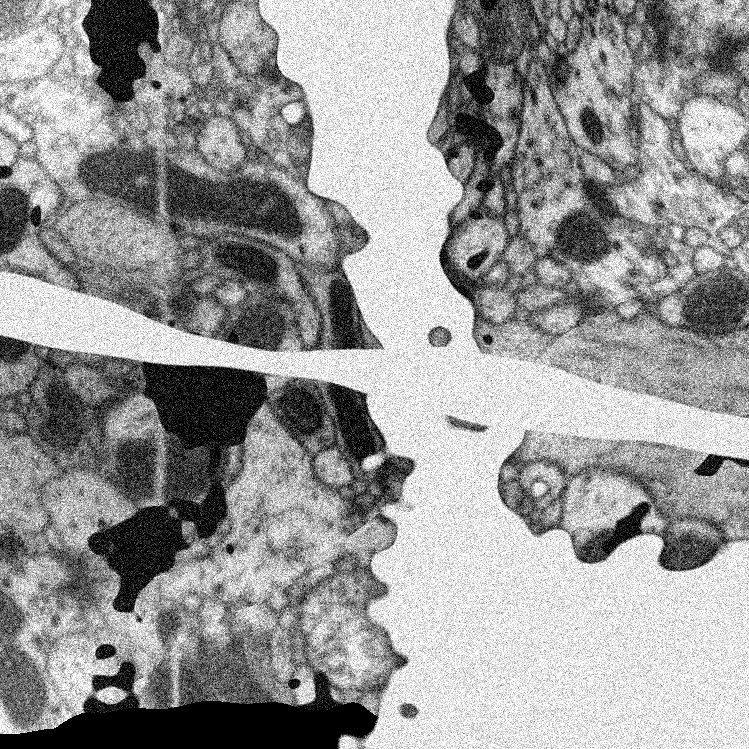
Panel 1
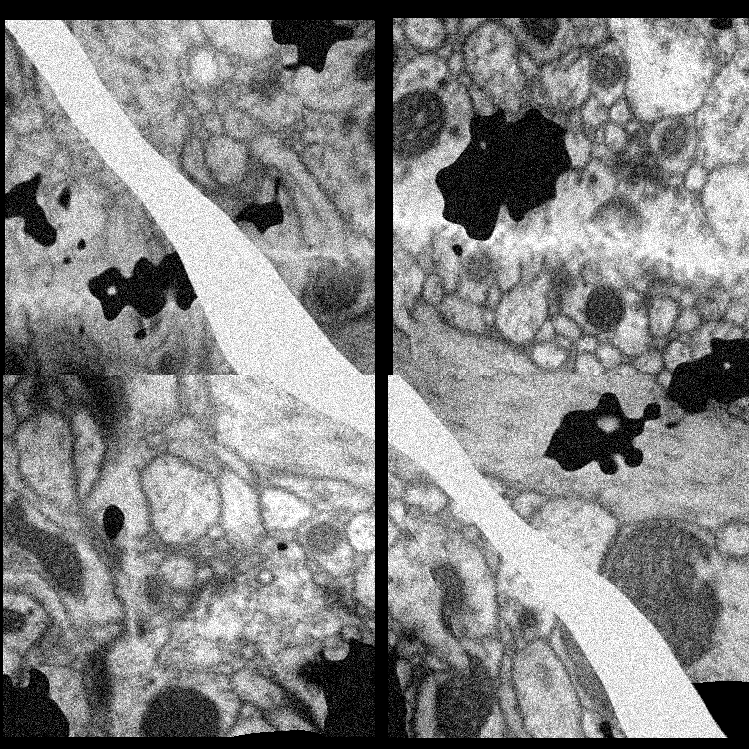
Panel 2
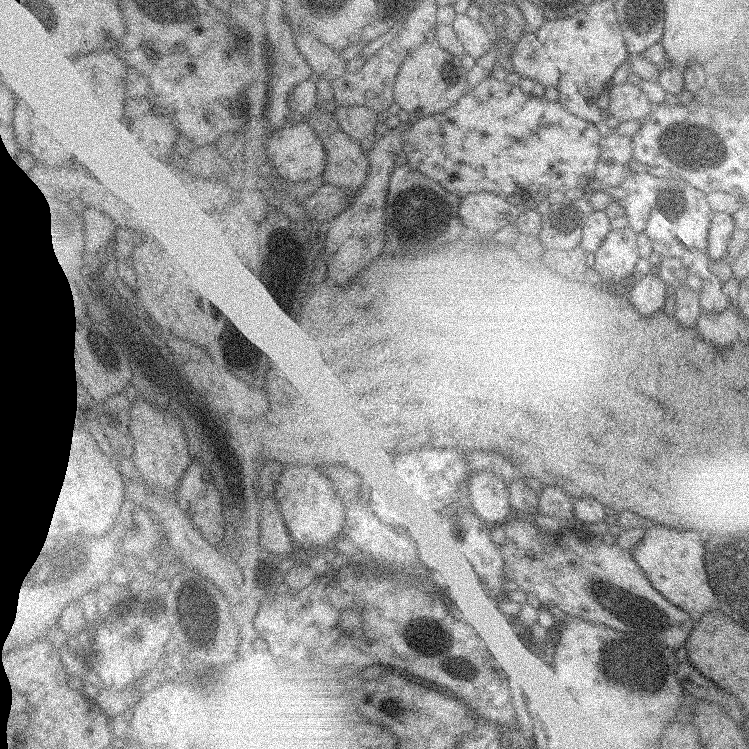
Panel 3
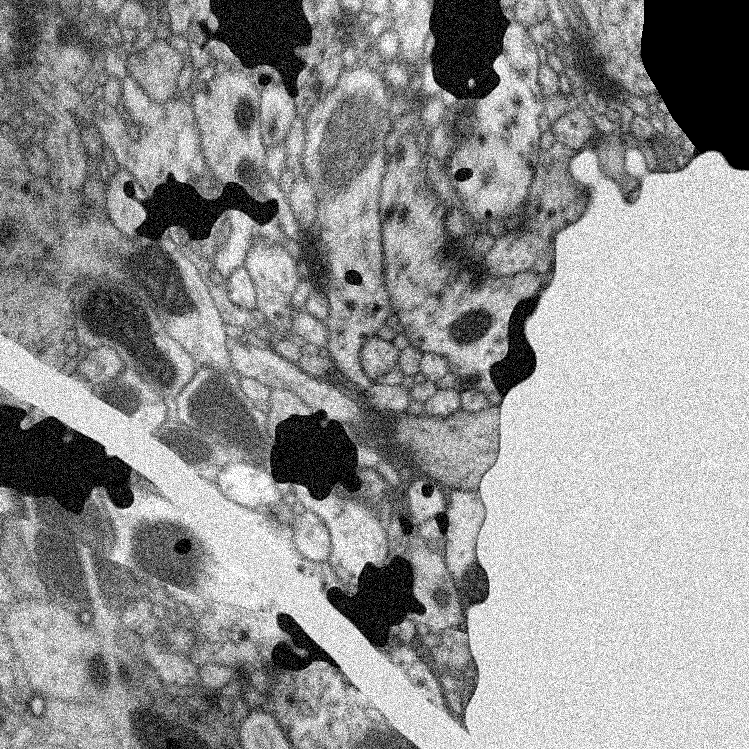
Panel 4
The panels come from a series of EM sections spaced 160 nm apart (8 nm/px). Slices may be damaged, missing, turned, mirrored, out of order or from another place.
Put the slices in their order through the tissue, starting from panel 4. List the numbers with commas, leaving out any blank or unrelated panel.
4, 1, 2, 3

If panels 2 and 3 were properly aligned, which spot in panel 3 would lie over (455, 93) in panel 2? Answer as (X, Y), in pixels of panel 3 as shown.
(516, 99)

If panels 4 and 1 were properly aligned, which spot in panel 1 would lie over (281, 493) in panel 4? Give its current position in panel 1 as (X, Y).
(365, 481)

